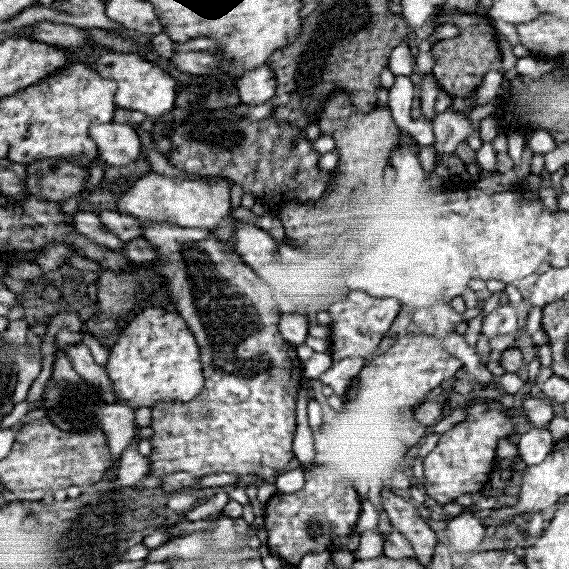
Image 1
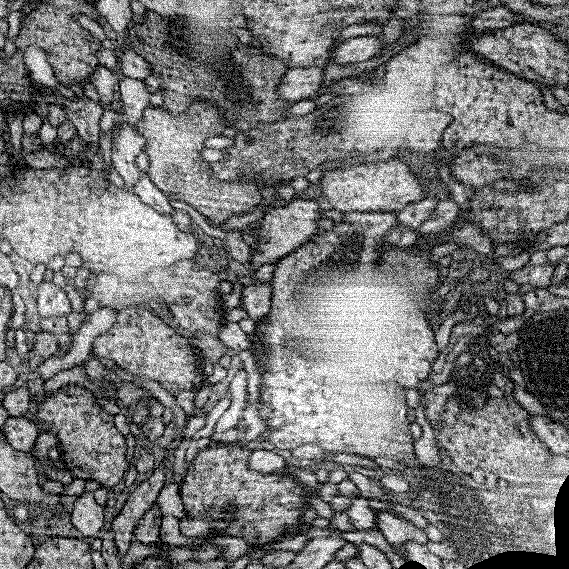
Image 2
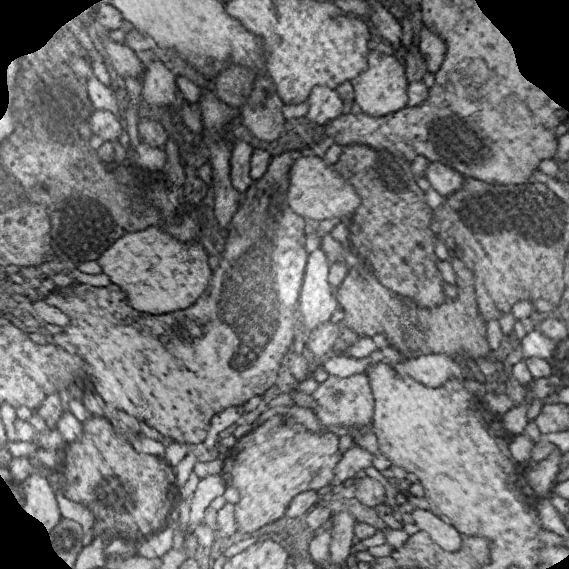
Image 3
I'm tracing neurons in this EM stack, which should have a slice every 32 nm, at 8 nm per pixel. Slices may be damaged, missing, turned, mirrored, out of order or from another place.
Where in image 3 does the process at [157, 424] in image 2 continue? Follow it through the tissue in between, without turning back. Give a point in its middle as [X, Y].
[224, 522]

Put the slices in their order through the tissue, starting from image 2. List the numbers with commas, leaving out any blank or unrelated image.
2, 1, 3

